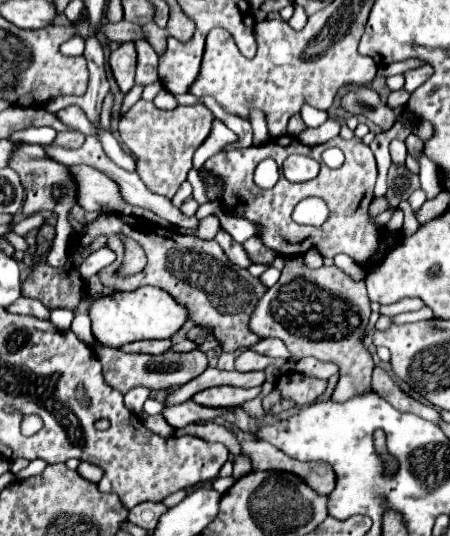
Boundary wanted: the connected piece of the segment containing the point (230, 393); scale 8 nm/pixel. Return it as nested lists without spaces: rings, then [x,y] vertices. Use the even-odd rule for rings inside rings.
[[[214,386],[194,394],[194,402],[202,406],[240,406],[246,400],[256,398],[260,388],[234,388],[234,386]]]

